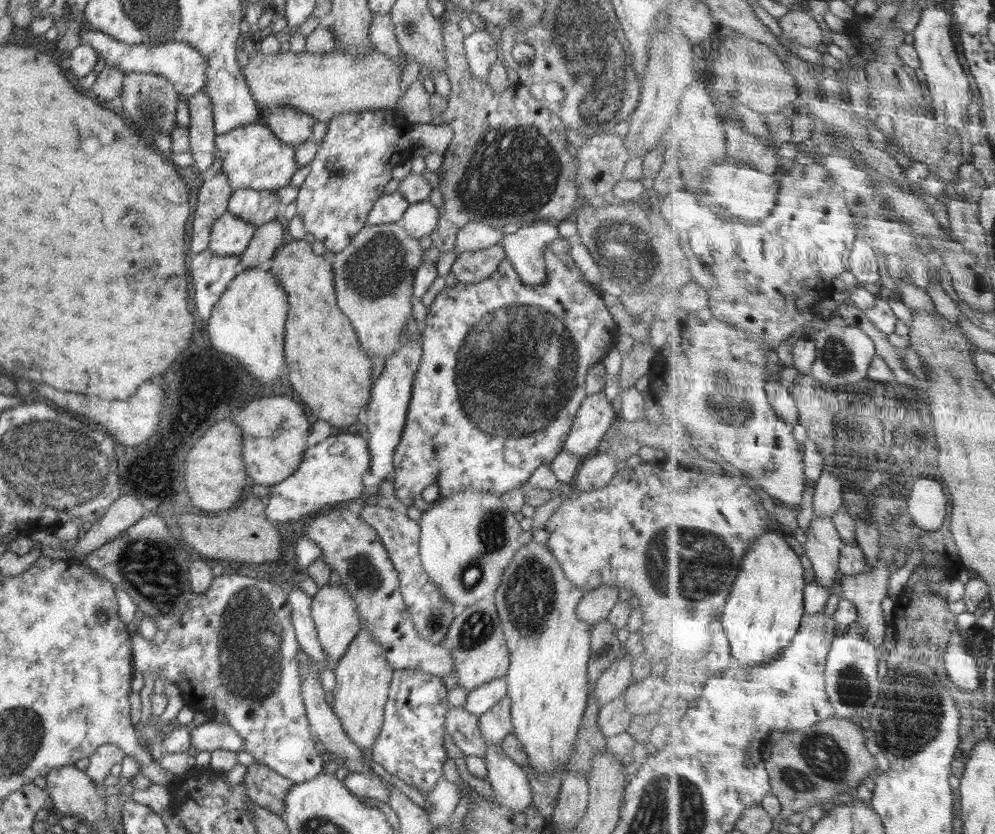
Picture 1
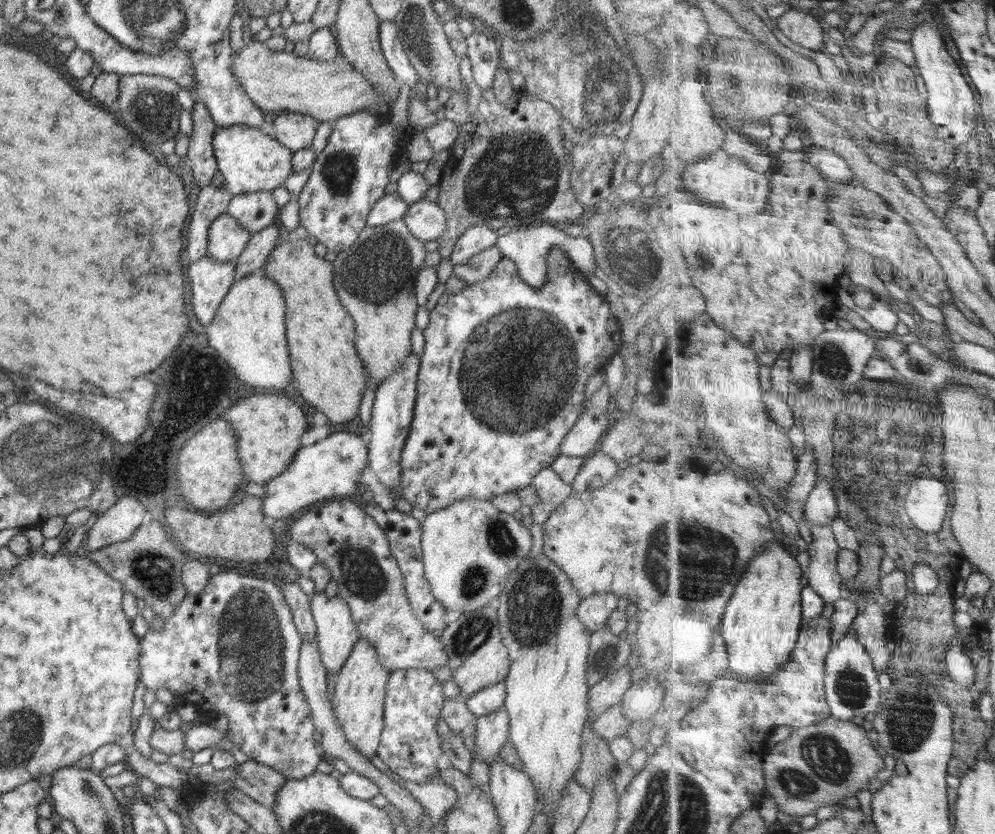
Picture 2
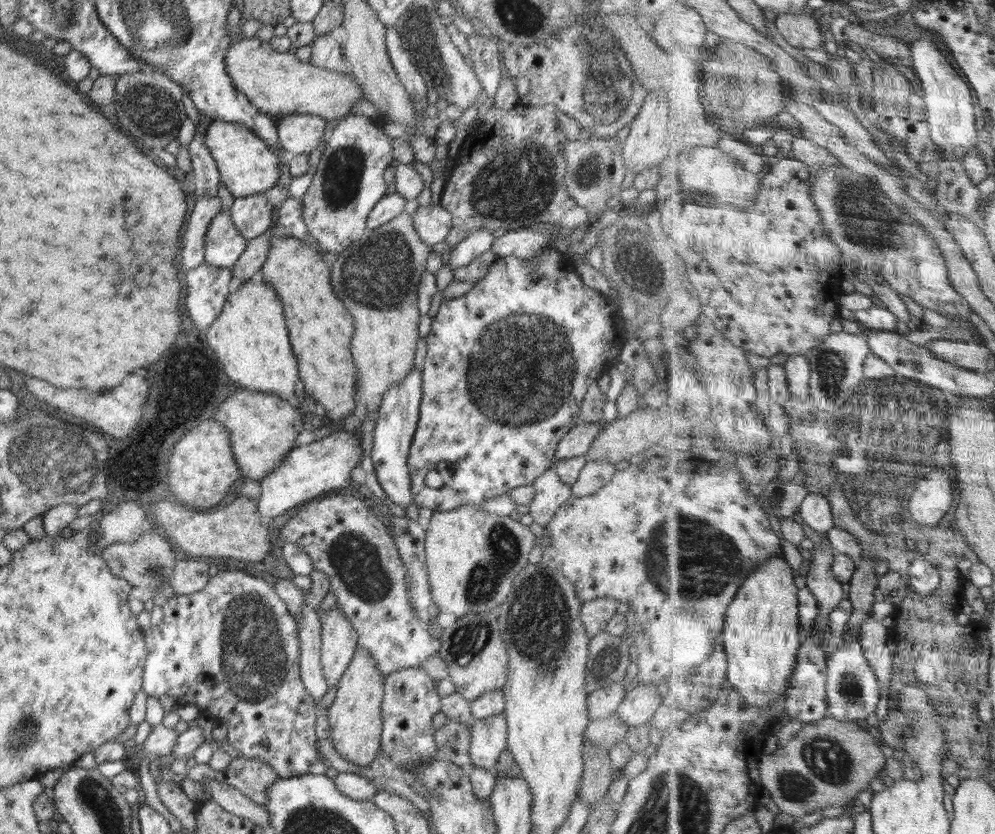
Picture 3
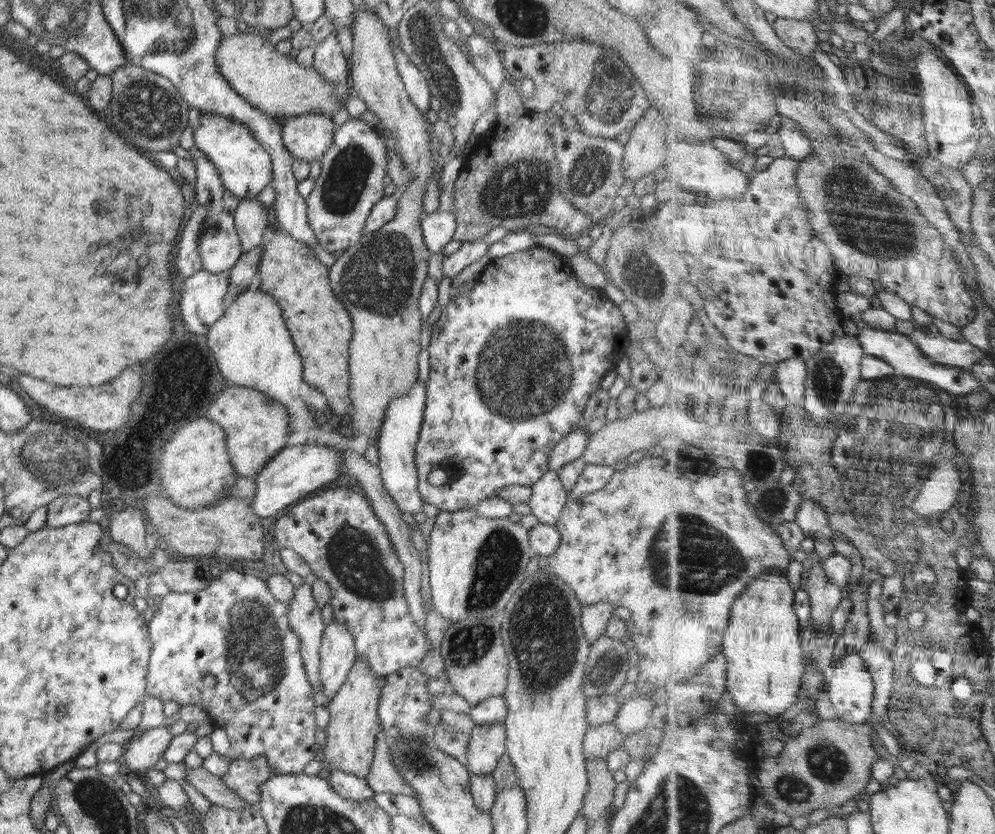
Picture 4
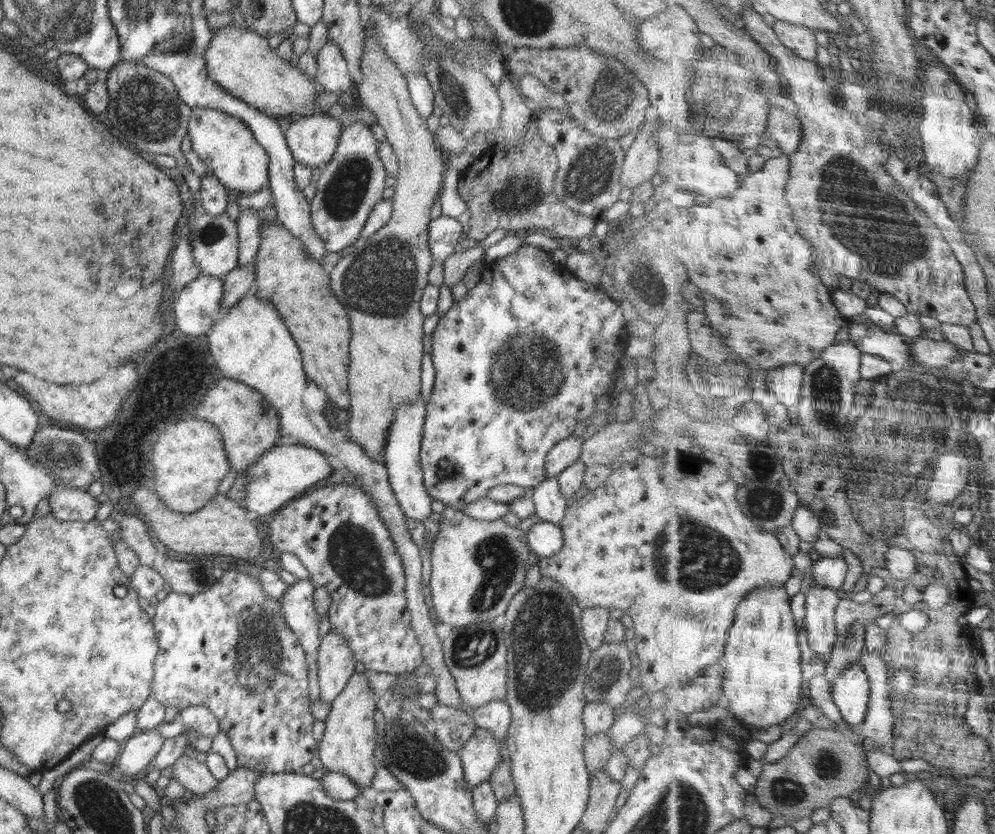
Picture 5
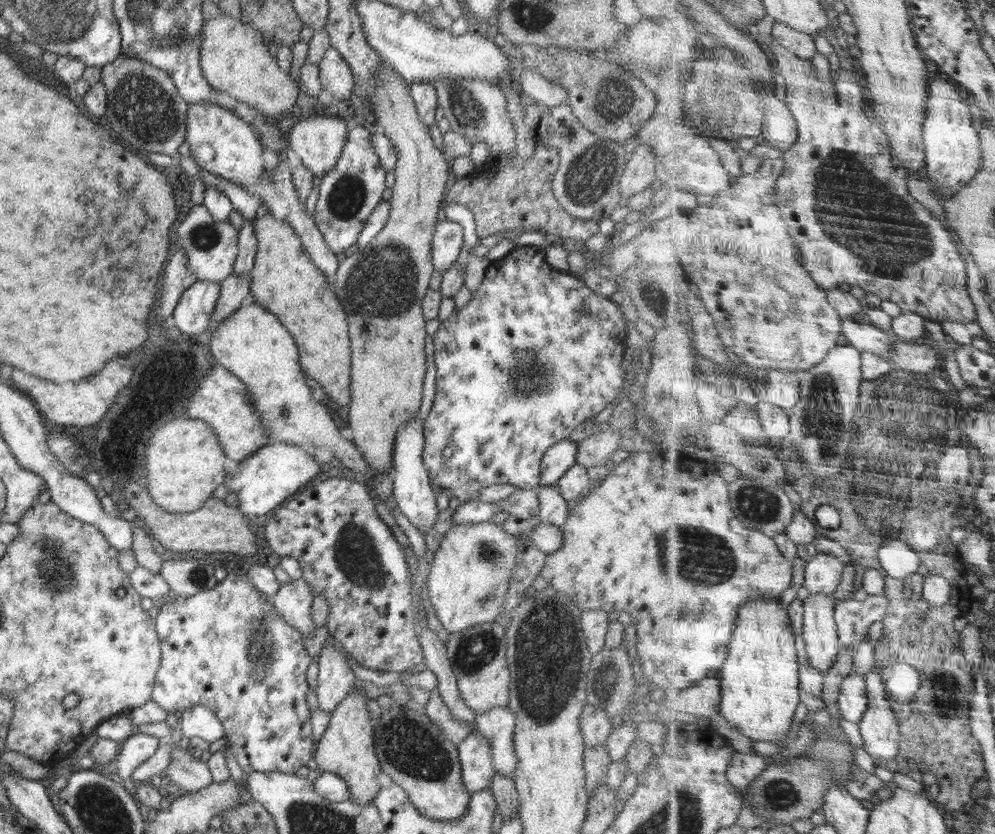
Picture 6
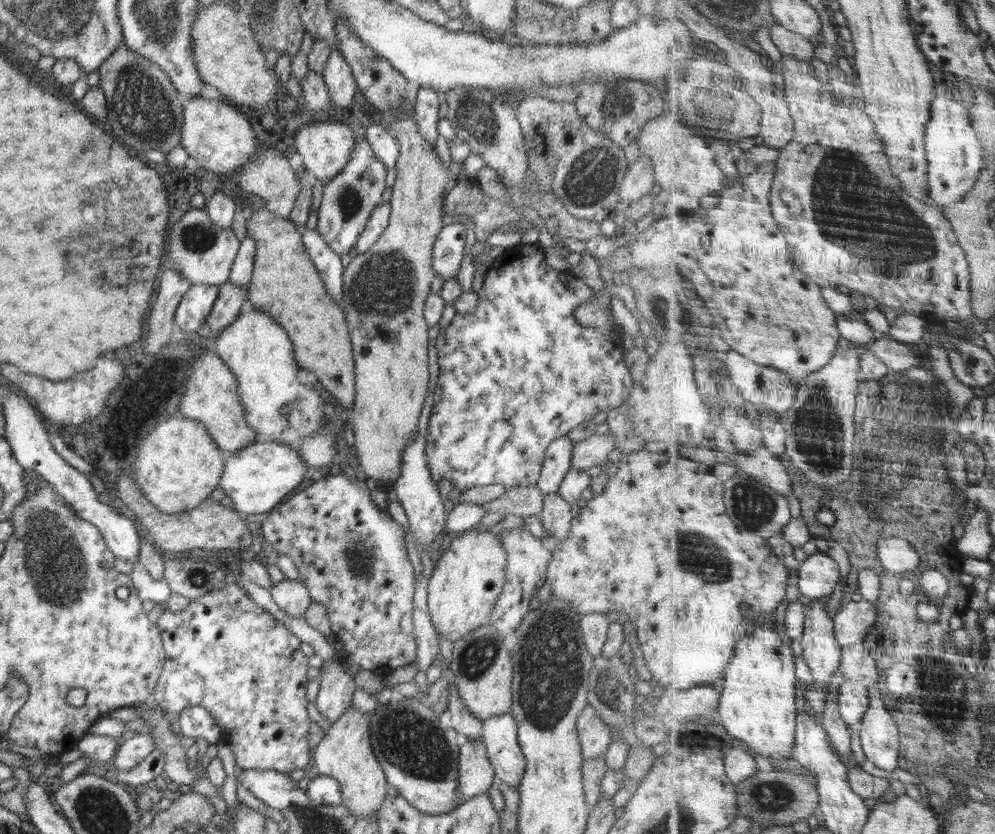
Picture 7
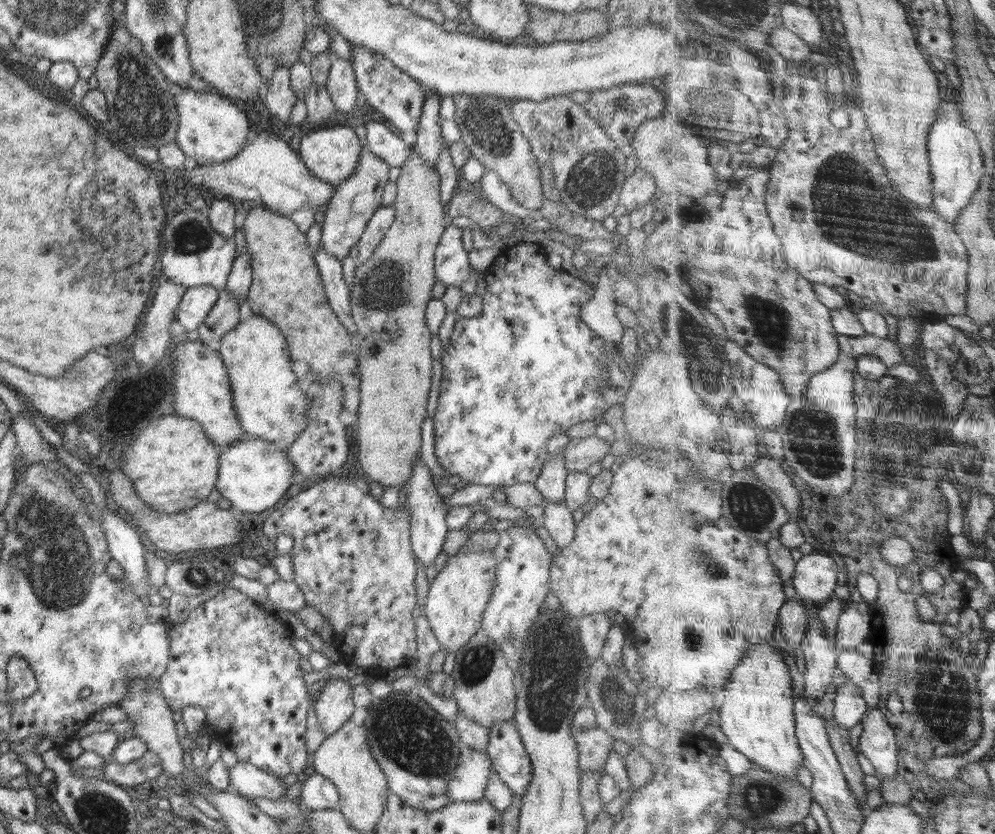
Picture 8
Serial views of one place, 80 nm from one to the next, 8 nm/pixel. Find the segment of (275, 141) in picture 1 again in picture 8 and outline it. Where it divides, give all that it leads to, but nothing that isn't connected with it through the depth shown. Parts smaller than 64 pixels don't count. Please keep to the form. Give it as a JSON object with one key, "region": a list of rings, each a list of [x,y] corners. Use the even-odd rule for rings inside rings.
{"region":[[[174,88],[175,103],[179,114],[175,143],[197,164],[220,164],[234,158],[247,145],[252,130],[244,112],[233,100],[217,91],[196,93],[190,88]]]}

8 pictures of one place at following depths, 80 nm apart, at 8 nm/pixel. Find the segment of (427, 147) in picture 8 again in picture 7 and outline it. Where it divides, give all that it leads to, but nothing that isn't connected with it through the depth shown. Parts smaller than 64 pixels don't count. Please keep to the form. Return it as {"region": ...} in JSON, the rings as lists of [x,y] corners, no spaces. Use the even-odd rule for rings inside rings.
{"region":[[[419,88],[415,101],[413,118],[418,132],[423,136],[425,143],[435,150],[436,137],[438,136],[438,111],[439,104],[443,100],[440,93],[431,88]]]}

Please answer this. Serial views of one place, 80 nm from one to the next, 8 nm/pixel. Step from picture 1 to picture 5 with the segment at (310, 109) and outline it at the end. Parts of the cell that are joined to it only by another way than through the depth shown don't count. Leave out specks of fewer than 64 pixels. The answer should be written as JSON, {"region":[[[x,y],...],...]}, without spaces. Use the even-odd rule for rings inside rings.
{"region":[[[233,24],[213,29],[213,37],[205,57],[207,74],[214,82],[232,96],[273,118],[290,117],[294,112],[314,106],[316,95],[323,90],[298,67],[283,61],[276,50],[270,48],[267,37],[250,28],[241,29]]]}

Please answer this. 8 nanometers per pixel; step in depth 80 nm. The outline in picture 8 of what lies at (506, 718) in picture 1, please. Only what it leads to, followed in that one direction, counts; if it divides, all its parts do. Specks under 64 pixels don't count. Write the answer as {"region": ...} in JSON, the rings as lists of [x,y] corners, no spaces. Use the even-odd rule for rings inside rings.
{"region":[[[463,744],[454,775],[446,785],[446,796],[451,802],[484,800],[490,766],[491,762],[484,752],[472,750]]]}

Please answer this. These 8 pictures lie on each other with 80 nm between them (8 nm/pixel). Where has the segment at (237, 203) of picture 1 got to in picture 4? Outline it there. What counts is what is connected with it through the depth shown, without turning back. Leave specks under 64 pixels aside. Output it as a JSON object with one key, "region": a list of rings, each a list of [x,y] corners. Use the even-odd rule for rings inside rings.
{"region":[[[241,199],[234,211],[235,229],[242,246],[242,255],[262,246],[262,234],[268,227],[268,208],[258,199]]]}

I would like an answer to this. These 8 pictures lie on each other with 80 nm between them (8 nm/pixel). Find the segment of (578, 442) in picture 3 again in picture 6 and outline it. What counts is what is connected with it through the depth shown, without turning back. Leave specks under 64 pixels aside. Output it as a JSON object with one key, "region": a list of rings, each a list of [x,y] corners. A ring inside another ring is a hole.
{"region":[[[568,438],[548,448],[541,460],[540,485],[556,485],[566,470],[577,463],[577,445],[578,443]]]}

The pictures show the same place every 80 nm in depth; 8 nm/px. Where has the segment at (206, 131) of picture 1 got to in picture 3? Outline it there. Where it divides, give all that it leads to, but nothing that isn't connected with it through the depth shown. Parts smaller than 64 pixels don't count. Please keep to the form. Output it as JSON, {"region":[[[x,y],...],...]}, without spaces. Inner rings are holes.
{"region":[[[202,113],[199,114],[199,123],[197,131],[190,144],[187,144],[189,157],[191,160],[192,171],[194,172],[194,186],[197,197],[210,195],[217,196],[218,183],[221,176],[207,146],[204,144],[203,137],[206,136],[207,128],[210,126],[211,120],[205,117]]]}

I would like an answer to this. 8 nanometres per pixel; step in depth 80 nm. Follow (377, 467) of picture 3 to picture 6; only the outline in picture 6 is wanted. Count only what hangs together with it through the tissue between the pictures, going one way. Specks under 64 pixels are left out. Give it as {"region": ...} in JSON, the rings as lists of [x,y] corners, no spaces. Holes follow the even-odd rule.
{"region":[[[418,415],[398,429],[393,448],[393,467],[388,475],[393,482],[393,497],[400,512],[418,532],[425,535],[436,524],[440,511],[436,507],[437,494],[432,490],[430,477],[422,460],[425,443],[423,436],[423,420]]]}

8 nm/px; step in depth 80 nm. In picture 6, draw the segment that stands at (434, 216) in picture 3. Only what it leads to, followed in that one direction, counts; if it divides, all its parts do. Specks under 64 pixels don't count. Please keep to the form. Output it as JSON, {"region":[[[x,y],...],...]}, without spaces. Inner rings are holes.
{"region":[[[438,221],[432,240],[432,263],[436,272],[448,272],[463,246],[462,226],[454,221]]]}

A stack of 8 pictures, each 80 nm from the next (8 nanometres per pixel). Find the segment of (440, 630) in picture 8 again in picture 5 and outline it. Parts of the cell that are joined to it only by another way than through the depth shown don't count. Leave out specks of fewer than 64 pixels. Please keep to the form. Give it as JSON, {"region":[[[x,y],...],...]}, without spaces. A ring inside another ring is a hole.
{"region":[[[450,506],[441,514],[444,519],[431,548],[429,581],[436,616],[454,628],[493,621],[524,586],[525,564],[532,553],[526,533],[502,519],[476,520]]]}

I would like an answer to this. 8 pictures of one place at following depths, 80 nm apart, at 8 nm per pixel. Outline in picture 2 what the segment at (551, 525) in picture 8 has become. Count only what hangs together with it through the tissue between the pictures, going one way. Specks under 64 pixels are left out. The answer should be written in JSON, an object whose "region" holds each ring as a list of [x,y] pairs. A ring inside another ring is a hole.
{"region":[[[551,467],[540,469],[531,485],[536,488],[539,496],[539,503],[531,510],[534,523],[542,524],[573,491],[573,486],[564,482]]]}

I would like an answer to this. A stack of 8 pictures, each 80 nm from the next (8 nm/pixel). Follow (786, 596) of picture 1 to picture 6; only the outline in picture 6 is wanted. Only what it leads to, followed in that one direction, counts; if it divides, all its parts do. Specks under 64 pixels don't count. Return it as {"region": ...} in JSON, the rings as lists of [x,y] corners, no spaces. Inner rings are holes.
{"region":[[[760,599],[754,602],[746,603],[741,608],[741,615],[739,618],[737,631],[734,633],[733,642],[730,647],[728,660],[725,666],[722,668],[722,689],[723,689],[723,701],[721,702],[721,713],[726,718],[728,723],[736,728],[737,732],[749,737],[752,742],[771,742],[773,744],[780,744],[780,742],[786,741],[788,734],[792,732],[792,725],[794,725],[794,718],[796,718],[796,710],[798,710],[798,704],[800,704],[800,658],[798,658],[798,648],[796,648],[796,633],[795,628],[792,626],[793,620],[789,615],[788,608],[784,609],[780,599]]]}

